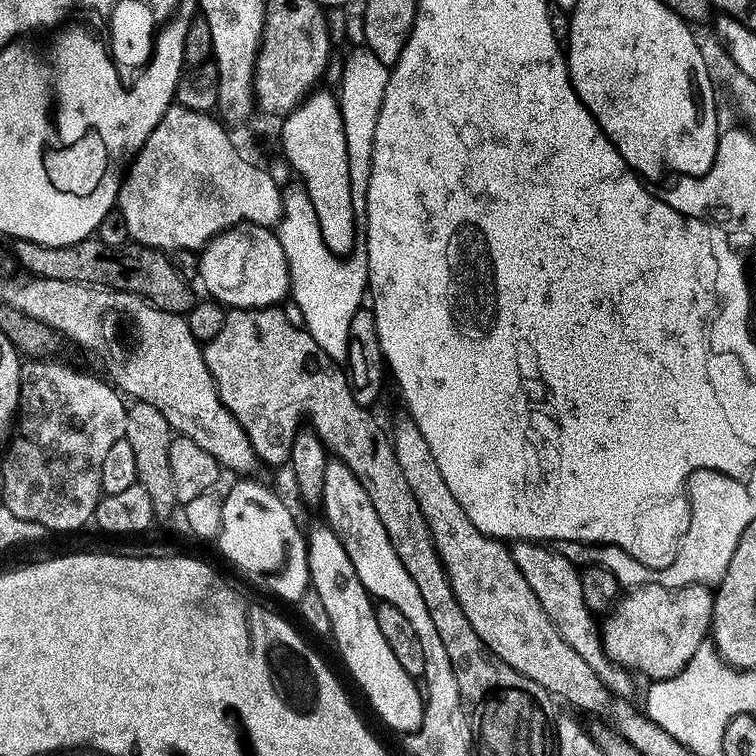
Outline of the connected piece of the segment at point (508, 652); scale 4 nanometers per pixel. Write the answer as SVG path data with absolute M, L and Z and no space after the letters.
M400 410L397 414L396 425L390 428L390 439L398 458L398 467L422 510L422 518L426 518L426 526L432 535L436 553L444 563L448 581L454 590L454 596L458 598L458 606L462 606L462 614L466 614L474 634L482 638L484 645L492 651L492 655L499 658L501 664L514 666L518 674L526 674L530 682L538 682L538 686L552 693L553 697L560 699L561 696L584 712L606 711L614 703L612 693L600 681L598 674L594 674L594 670L586 666L582 654L578 654L578 650L574 650L574 646L570 646L562 638L562 634L554 630L554 622L546 618L546 610L542 610L542 602L538 602L534 590L530 590L530 582L522 578L522 570L518 570L509 545L494 536L487 536L482 530L478 530L478 526L474 526L474 522L470 522L470 518L466 518L466 510L462 510L458 498L450 494L446 478L442 478L442 470L438 470L438 462L434 462L434 454L430 451L426 438L422 438L422 430L418 430L414 418L407 411Z

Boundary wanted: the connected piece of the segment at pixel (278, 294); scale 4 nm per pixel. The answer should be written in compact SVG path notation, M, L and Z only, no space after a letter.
M240 224L219 232L205 244L200 256L200 280L209 297L229 309L270 308L289 295L292 283L282 242L272 228L257 224Z

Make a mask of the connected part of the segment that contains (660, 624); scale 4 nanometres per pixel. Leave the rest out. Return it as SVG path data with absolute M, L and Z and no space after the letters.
M641 584L638 588L625 591L621 595L616 607L607 617L608 620L602 624L602 641L604 643L604 652L613 660L614 663L619 664L621 668L627 668L629 673L637 674L641 672L642 675L648 676L649 681L653 680L669 680L671 676L678 675L679 672L690 662L690 658L694 658L694 650L698 650L698 646L706 643L710 636L710 629L712 627L712 601L714 599L714 592L709 585L706 584L691 584L685 588L663 588L660 584Z

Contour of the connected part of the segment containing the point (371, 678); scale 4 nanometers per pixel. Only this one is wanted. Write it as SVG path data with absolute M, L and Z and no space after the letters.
M319 523L306 532L308 574L310 588L322 598L332 623L331 639L336 639L336 648L349 674L364 691L369 706L380 715L381 722L396 732L411 734L420 727L424 717L425 697L421 685L406 674L406 670L402 670L402 662L394 658L394 650L390 650L390 642L386 642L386 634L382 634L382 626L378 626L376 604L362 582L358 582L358 574L354 574L354 562L350 562L346 546L338 542L338 534L334 534L327 523Z

